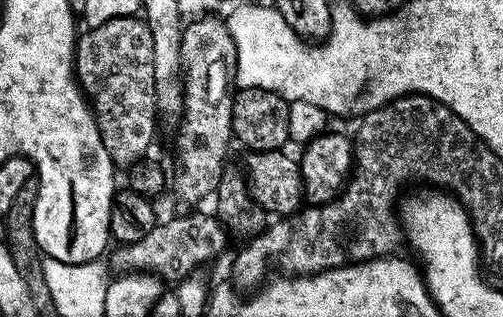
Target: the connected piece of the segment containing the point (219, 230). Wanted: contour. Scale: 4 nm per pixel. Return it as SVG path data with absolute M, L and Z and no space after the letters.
M214 213L183 214L180 218L160 221L141 240L116 245L110 251L109 266L119 274L153 274L167 284L182 282L196 273L198 266L211 262L227 246L226 226Z

